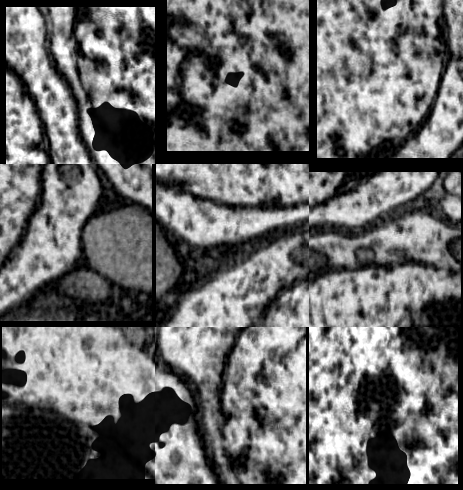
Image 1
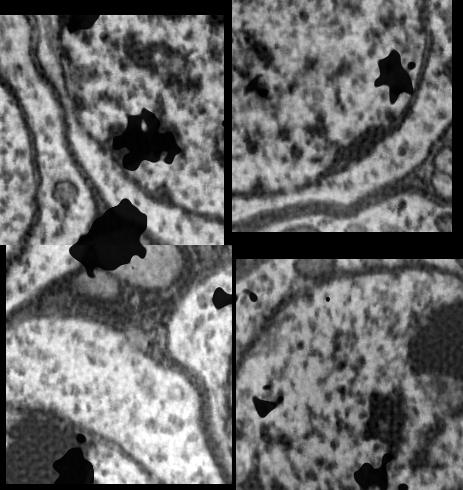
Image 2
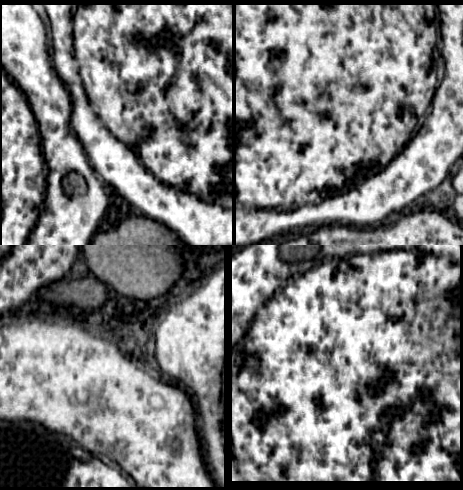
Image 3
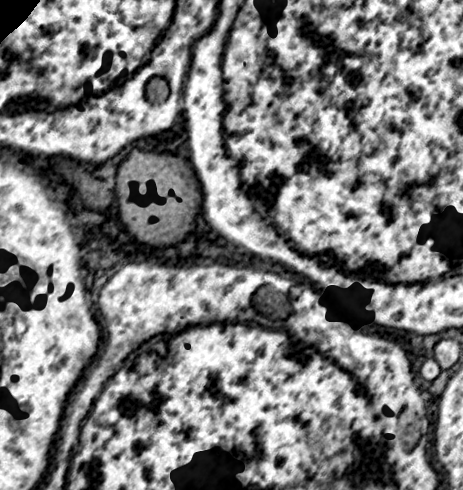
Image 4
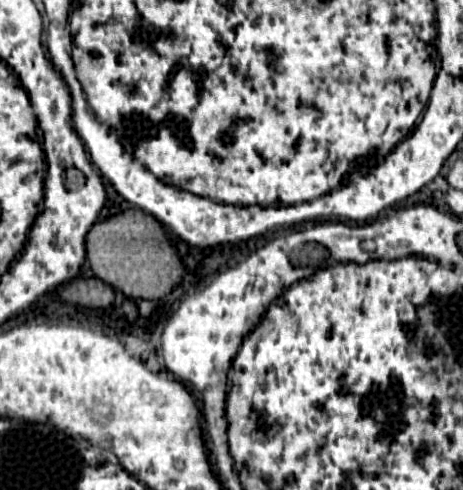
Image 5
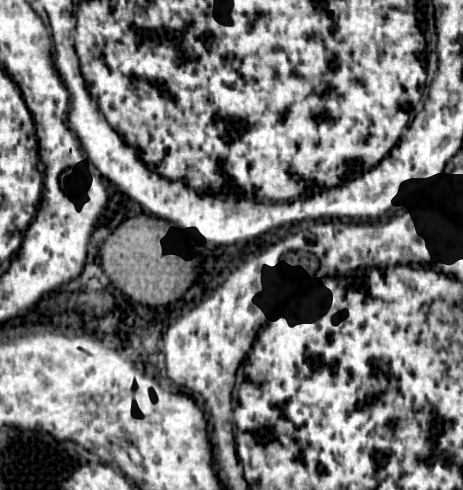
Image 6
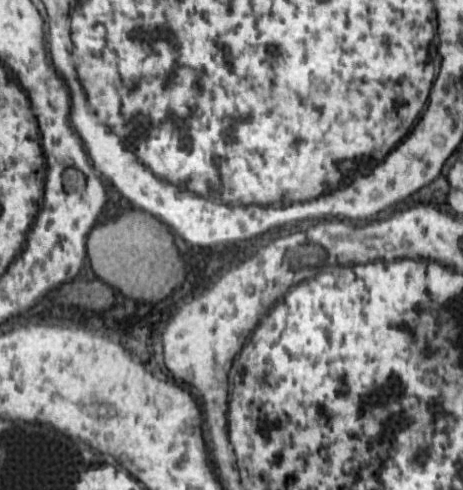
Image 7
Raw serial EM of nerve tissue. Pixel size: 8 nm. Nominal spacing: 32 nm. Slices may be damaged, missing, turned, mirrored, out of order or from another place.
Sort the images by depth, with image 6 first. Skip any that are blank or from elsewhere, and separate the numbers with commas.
6, 4, 3, 7, 5, 1, 2

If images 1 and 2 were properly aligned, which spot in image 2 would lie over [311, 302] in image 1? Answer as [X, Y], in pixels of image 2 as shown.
[318, 307]

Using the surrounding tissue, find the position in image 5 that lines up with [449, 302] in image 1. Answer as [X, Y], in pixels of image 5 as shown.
[452, 294]

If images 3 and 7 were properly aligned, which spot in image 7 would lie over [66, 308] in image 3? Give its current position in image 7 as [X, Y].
[74, 312]

